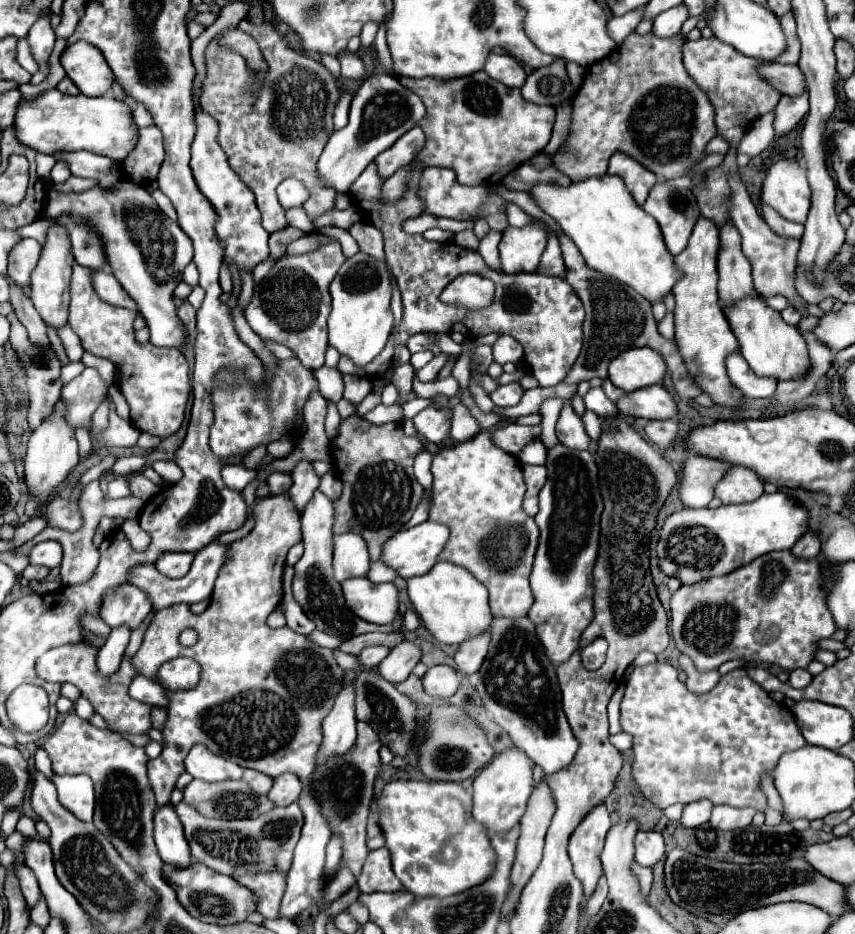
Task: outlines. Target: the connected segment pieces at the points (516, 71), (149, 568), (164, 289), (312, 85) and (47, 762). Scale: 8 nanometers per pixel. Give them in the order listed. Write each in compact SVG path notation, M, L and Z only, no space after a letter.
M490 53L486 59L486 65L484 65L484 71L492 79L504 83L506 87L522 87L524 79L526 79L524 67L512 55Z
M214 541L214 543L206 545L204 549L200 549L196 553L190 571L182 579L168 579L164 575L158 575L156 567L152 563L146 563L146 565L134 565L134 567L130 567L128 581L148 593L148 597L152 601L152 607L156 611L160 611L164 607L170 607L174 603L188 603L188 605L192 605L192 603L204 601L204 599L208 599L208 595L212 595L212 587L214 587L216 575L218 575L220 567L226 561L226 553L228 553L228 545L222 545L220 541Z
M120 179L116 189L92 187L80 193L62 193L52 189L48 193L46 215L60 215L62 211L70 211L70 215L74 215L74 223L88 223L98 231L98 235L102 235L112 275L138 303L138 311L150 329L150 343L158 347L184 345L188 331L176 315L172 291L182 281L180 275L192 261L194 247L178 223L162 211L154 211L152 193L128 179Z
M242 19L236 29L246 31L252 39L256 39L268 63L264 87L258 91L258 95L250 93L248 87L254 75L250 75L252 71L248 71L244 57L236 51L220 47L218 43L210 43L206 47L208 71L202 85L200 105L220 123L218 143L228 155L228 163L234 173L256 195L264 229L274 233L286 225L284 209L276 197L276 187L288 177L302 181L310 191L310 199L304 205L310 219L336 209L336 193L320 185L316 179L316 161L334 131L332 111L340 99L340 83L320 61L302 51L290 49L286 39L274 29L272 23L264 21L260 27L256 27Z
M38 748L35 753L35 768L41 771L48 779L52 779L53 771L51 767L51 760L43 748Z

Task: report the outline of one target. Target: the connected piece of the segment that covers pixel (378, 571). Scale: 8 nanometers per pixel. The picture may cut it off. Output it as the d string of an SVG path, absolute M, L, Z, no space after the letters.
M376 561L376 563L372 563L372 569L370 569L370 573L368 573L368 579L374 581L374 583L394 581L394 579L396 579L396 573L394 573L390 567L384 567L384 563Z

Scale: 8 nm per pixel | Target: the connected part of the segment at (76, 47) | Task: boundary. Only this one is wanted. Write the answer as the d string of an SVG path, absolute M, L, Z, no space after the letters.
M78 41L62 53L60 61L62 61L62 67L66 69L66 75L76 83L76 87L84 95L98 97L110 91L114 83L114 73L110 71L98 47L86 41Z

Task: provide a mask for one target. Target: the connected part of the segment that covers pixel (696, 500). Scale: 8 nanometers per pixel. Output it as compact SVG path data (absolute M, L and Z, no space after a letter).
M692 455L684 463L678 489L686 507L706 507L714 499L714 487L732 465L726 461Z

